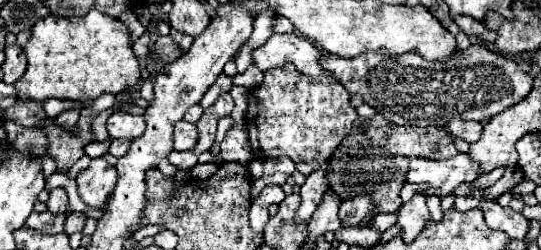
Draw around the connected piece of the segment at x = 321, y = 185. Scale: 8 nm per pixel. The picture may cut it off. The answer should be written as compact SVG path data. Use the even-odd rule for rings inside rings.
M327 164L313 170L307 182L301 186L301 206L297 210L297 222L309 222L327 190Z

